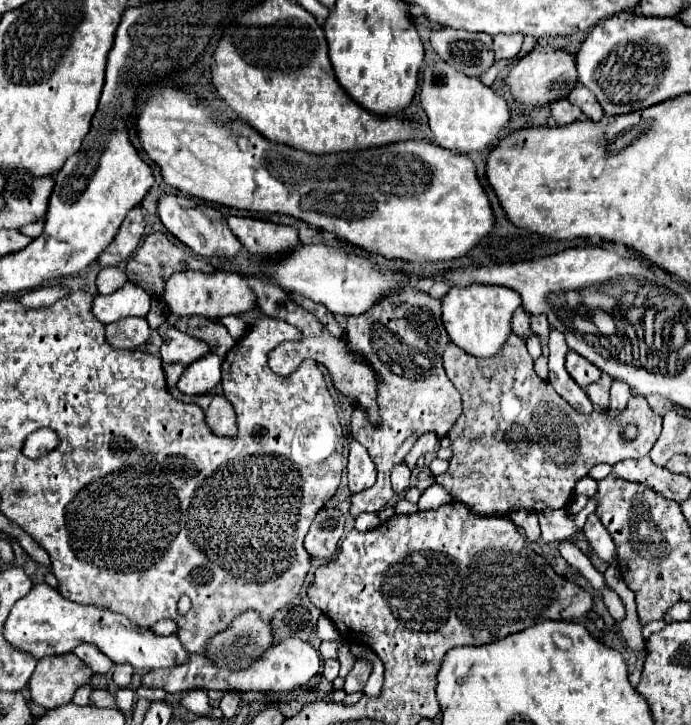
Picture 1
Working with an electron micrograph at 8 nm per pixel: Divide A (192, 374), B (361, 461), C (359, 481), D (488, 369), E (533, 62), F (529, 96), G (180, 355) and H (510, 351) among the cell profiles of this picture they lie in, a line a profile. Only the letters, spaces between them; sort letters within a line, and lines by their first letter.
A
B C
D H
E F
G

